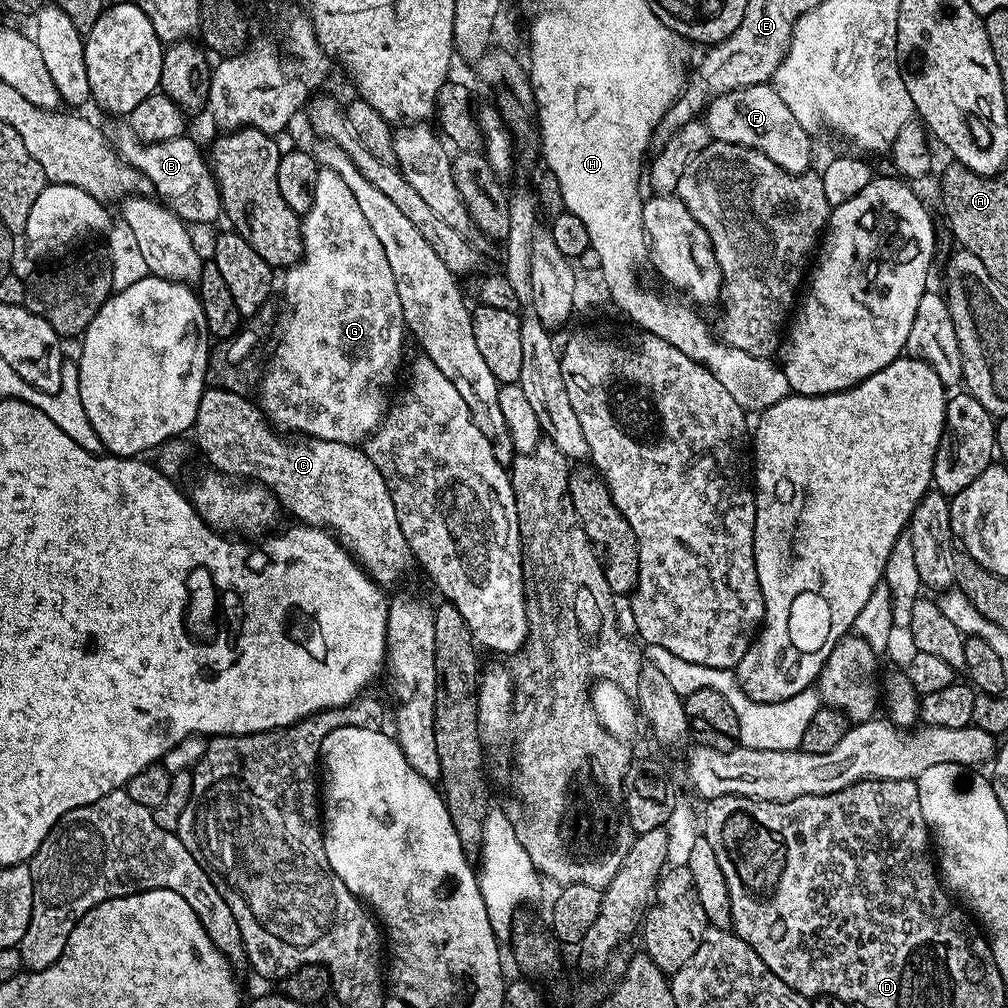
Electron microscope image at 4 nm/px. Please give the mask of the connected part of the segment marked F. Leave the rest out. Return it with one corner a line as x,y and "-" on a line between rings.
771,83
748,85
734,89
733,92
713,95
707,101
702,119
708,126
708,134
712,140
756,148
787,172
807,172
813,167
813,137
798,122
798,118
794,118
794,114

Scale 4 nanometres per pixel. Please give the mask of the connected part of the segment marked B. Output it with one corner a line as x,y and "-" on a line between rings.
114,118
110,120
110,124
106,124
104,129
104,136
115,146
116,152
128,164
134,166
140,173
142,173
148,180
149,185
159,193
156,193
176,215
189,225
206,224
214,221
217,217
220,218
222,214
222,200
220,196
220,189
216,184
215,177
212,174
211,165
204,156
197,144
190,139
190,136
182,135
177,139
167,139
166,142
145,144
142,142
133,127
128,124
125,119

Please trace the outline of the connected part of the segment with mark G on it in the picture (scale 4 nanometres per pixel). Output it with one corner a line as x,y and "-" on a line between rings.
321,168
314,194
312,195
312,205
308,212
302,216
303,229
303,256
295,265
289,267
283,273
284,276
284,309
279,309
278,324
280,329
276,332
276,345
272,348
272,361
268,364
268,369
263,369
258,380
258,392
260,388
259,407
265,416
277,429
287,430
292,434
299,434
304,438
313,440
325,440
326,442
342,442
343,444
363,445
373,432
379,429
386,415
386,403
376,392
368,392
372,388
372,383
379,376
384,376
400,360
400,351
404,348
404,336
406,337
406,327
404,325
402,305
398,300
398,289
395,286
394,276
391,273
390,265
386,260
386,251
382,248
378,237
370,230
370,225
366,222
365,215
362,214
361,207
358,206
357,199
351,193
350,187
346,186
342,178
333,169

